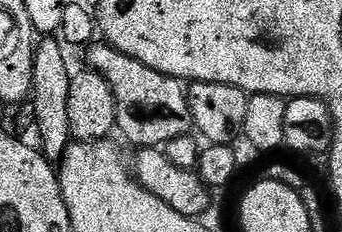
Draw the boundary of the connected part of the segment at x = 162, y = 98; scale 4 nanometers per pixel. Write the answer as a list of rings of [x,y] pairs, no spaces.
[[[105,40],[95,41],[85,54],[90,61],[87,62],[89,69],[104,76],[104,80],[108,80],[118,109],[117,129],[120,134],[122,130],[123,136],[134,145],[134,148],[165,148],[168,140],[176,140],[178,136],[190,134],[194,130],[194,121],[186,99],[187,87],[179,79],[156,72],[156,68],[148,68],[148,64],[140,64],[140,60],[132,60],[132,56],[120,52],[114,46],[109,46]]]

